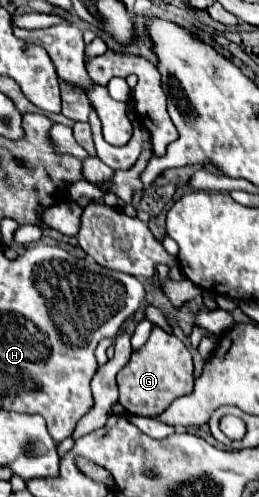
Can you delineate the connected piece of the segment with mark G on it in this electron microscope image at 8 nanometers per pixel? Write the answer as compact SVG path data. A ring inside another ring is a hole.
M153 327L149 341L141 351L135 351L129 363L117 373L119 403L135 415L159 415L163 413L177 397L189 395L193 391L193 357L189 349L175 335L165 333L161 327Z

